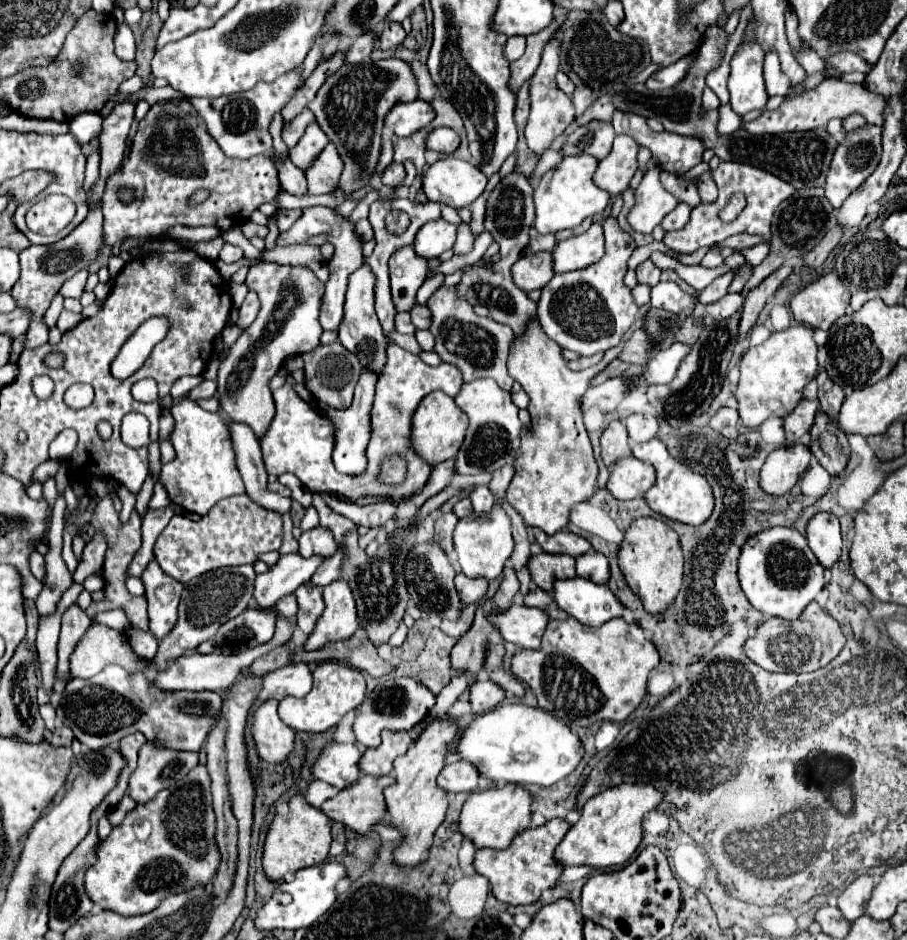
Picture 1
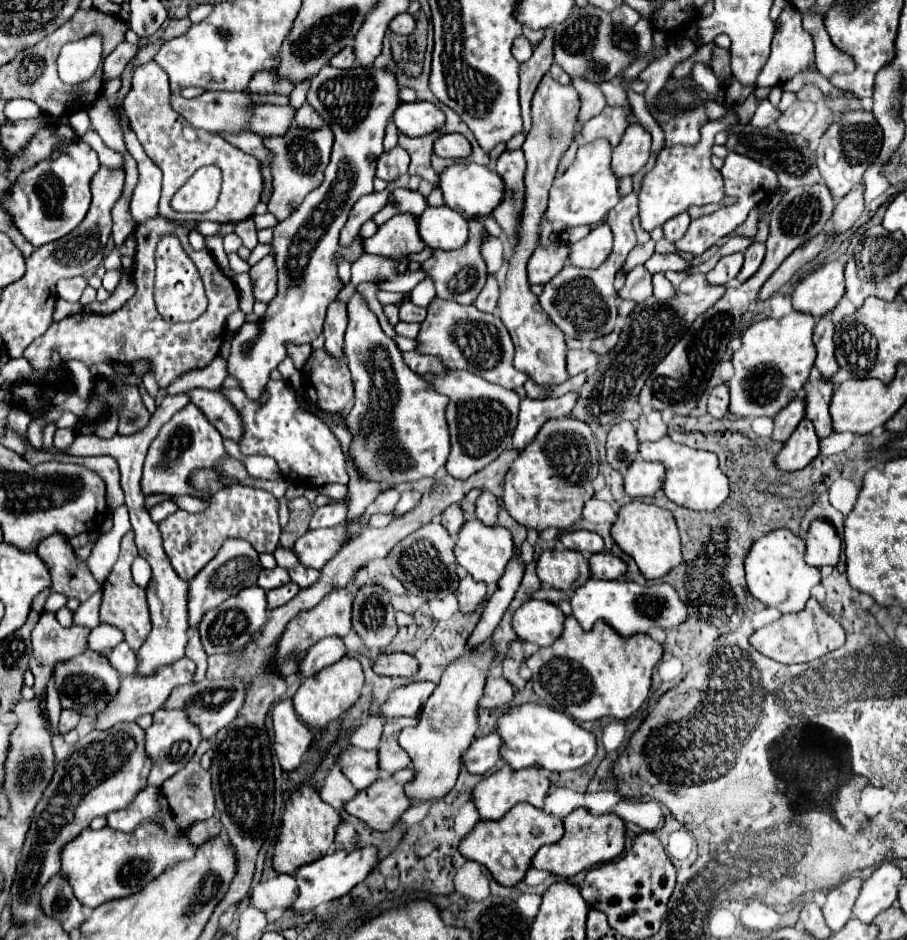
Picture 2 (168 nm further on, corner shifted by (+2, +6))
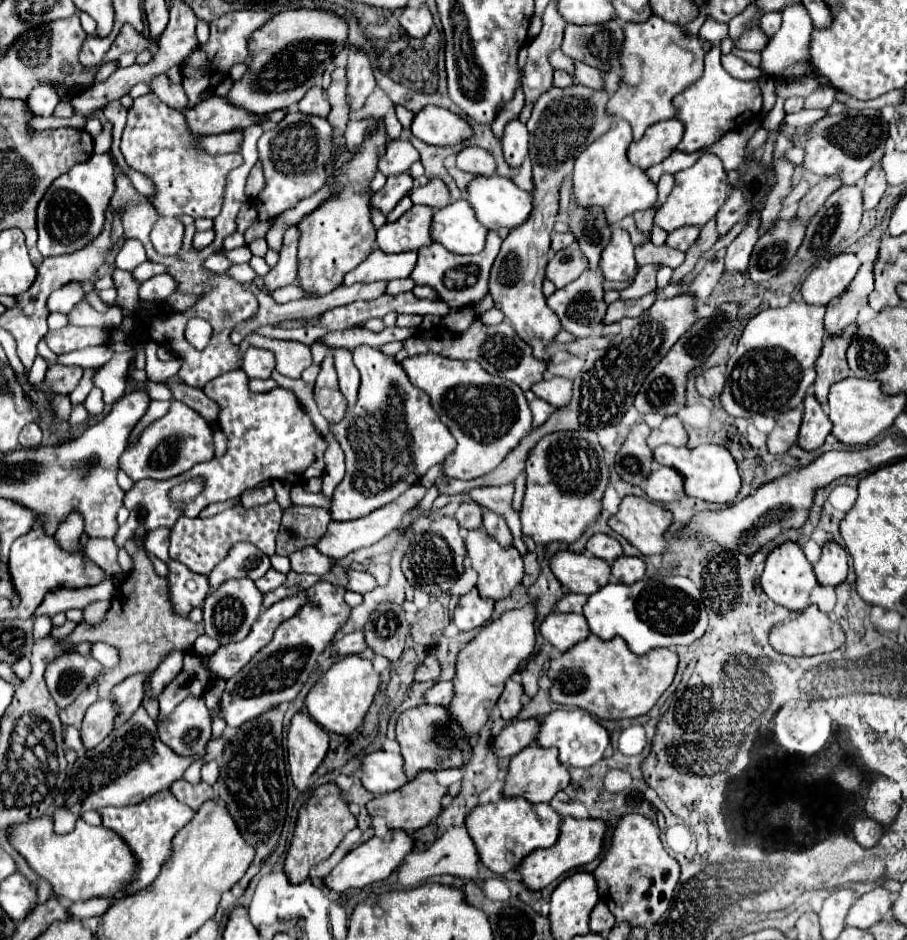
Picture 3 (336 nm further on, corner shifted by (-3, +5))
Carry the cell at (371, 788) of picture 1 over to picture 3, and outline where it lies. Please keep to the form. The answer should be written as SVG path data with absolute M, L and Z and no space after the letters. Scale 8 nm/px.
M425 770L425 772L417 774L417 778L407 782L403 788L371 800L367 804L367 810L371 816L385 816L385 822L389 828L405 828L407 832L413 832L413 830L427 826L431 820L437 818L437 814L443 812L441 800L445 794L447 794L447 786L441 786L435 780L431 770Z

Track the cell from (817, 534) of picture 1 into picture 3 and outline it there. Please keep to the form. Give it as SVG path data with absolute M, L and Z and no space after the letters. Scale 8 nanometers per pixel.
M827 542L821 552L821 560L815 566L815 576L823 586L837 586L847 578L847 552L835 544Z

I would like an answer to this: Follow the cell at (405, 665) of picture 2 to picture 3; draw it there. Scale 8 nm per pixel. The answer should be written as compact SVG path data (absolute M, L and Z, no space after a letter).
M427 656L425 658L425 662L417 668L417 672L415 672L415 680L417 682L427 682L427 680L437 680L439 678L439 674L441 674L441 664L439 664L439 660L435 658L435 656Z

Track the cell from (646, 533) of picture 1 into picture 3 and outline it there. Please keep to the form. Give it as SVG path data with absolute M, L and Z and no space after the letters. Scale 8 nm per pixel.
M625 496L619 504L617 514L609 518L609 526L633 544L641 554L663 554L665 538L663 532L671 526L673 514L655 502L641 496Z

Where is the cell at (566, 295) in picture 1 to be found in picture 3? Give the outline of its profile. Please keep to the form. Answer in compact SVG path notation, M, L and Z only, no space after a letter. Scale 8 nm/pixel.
M585 270L575 282L569 286L557 290L553 296L547 298L549 308L557 314L561 326L571 332L575 338L587 338L587 336L599 336L601 334L601 320L605 316L607 304L603 302L603 286L601 286L601 276L595 270Z

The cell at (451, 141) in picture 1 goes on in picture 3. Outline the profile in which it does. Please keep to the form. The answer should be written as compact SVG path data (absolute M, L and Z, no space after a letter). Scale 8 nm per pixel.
M469 146L457 154L457 168L469 174L475 174L475 176L493 176L497 164L487 150Z

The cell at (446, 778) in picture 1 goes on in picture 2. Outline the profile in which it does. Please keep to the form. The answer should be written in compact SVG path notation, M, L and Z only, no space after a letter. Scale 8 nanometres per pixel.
M490 733L486 737L478 737L472 741L468 751L462 755L462 765L472 775L484 775L488 769L494 769L494 765L500 761L498 747L500 737L494 737L496 733Z

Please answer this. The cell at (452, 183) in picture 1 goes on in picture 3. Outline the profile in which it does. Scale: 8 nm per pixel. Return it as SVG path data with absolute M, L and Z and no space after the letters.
M497 174L491 176L491 178L485 178L485 176L473 178L467 192L469 192L469 204L473 206L473 210L477 214L477 220L481 220L483 226L487 226L489 230L517 228L523 222L527 222L527 218L531 214L531 208L533 208L533 194L531 192L525 192L525 190L517 188L513 184L513 180L509 180L505 176L497 176Z

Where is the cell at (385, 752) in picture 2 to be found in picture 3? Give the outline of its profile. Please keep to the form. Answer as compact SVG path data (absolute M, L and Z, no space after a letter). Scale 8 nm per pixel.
M423 704L399 716L397 742L401 744L401 756L405 758L405 774L409 780L413 780L421 770L443 770L465 766L473 754L475 738L465 736L463 728L449 714L447 706Z

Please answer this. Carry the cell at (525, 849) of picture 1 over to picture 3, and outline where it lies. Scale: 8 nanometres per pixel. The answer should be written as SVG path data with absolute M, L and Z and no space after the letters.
M501 798L497 802L475 806L465 824L477 846L481 862L495 874L505 874L515 870L533 850L549 848L557 842L561 816L551 808L551 804L531 804L523 798Z

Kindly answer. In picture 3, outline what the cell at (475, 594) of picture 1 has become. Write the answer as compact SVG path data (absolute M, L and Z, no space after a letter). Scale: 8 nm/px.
M473 588L471 592L459 598L459 604L453 612L453 622L457 624L459 630L467 632L467 630L483 628L489 622L491 614L493 614L493 602L481 598L477 594L477 588Z

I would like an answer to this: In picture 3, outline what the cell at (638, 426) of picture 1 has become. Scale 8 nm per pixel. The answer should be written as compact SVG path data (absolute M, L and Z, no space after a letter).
M667 416L661 428L653 430L649 436L649 446L657 448L661 444L671 444L671 446L685 446L687 444L687 432L683 424L679 422L677 416Z

